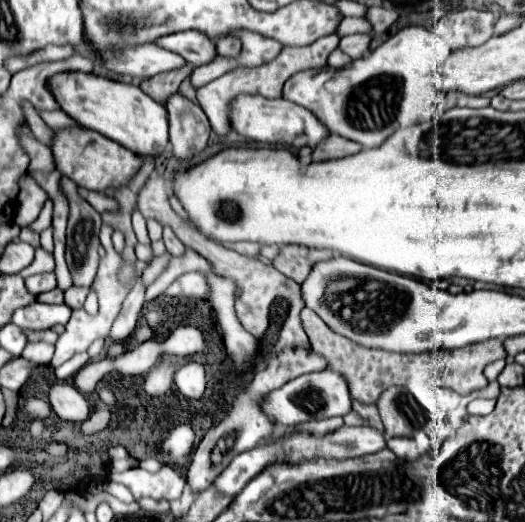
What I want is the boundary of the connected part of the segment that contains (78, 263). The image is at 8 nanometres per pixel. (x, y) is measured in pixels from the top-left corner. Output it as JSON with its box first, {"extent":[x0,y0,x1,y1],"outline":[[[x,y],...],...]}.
{"extent":[61,176,100,286],"outline":[[[63,176],[61,180],[62,190],[68,198],[70,206],[70,218],[68,218],[68,246],[66,246],[66,260],[68,260],[68,268],[72,272],[74,278],[74,286],[90,286],[96,278],[98,272],[98,232],[100,232],[100,212],[96,212],[86,200],[82,199],[78,194],[78,186],[69,178]]]}

